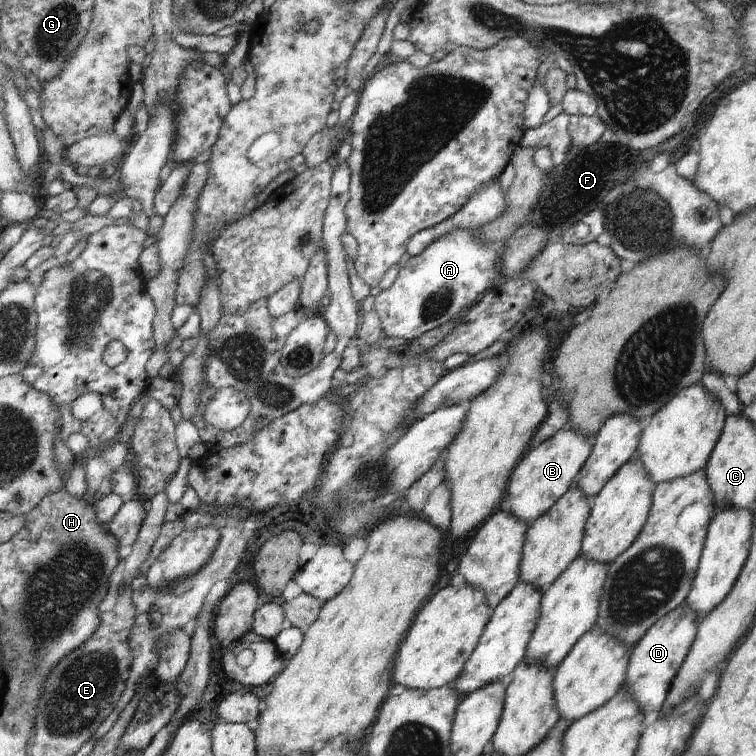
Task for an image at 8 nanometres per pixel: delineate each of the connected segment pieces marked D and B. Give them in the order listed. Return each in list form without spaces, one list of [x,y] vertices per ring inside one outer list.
[[[683,602],[677,608],[655,623],[646,636],[632,649],[630,665],[627,671],[626,686],[639,703],[640,710],[661,712],[671,690],[671,679],[677,667],[685,658],[695,638],[698,616],[691,607]]]
[[[568,426],[559,430],[551,440],[545,440],[537,448],[529,449],[526,457],[511,476],[504,505],[515,518],[521,518],[529,526],[547,515],[549,510],[575,486],[583,466],[591,456],[593,446],[587,443],[588,436]]]

